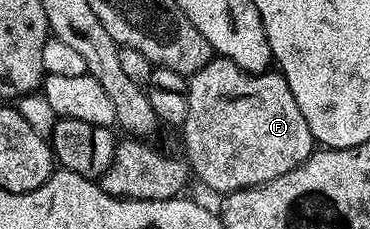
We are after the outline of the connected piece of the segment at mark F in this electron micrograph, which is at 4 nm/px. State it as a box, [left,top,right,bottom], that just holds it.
[180,57,316,193]

